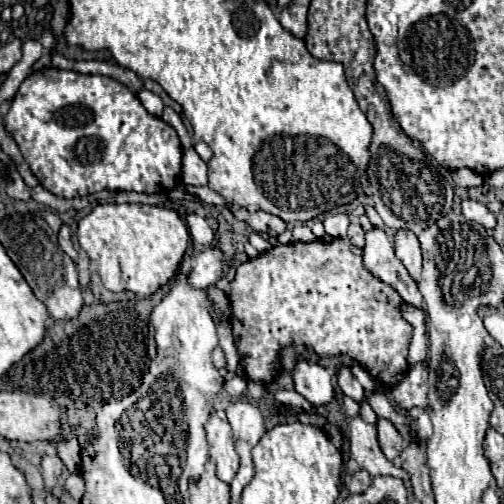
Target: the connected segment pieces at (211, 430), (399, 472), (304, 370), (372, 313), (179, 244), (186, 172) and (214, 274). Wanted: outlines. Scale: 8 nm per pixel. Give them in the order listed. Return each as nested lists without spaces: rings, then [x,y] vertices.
[[[210,416],[210,420],[204,424],[208,434],[208,446],[210,446],[210,458],[216,462],[216,476],[224,482],[232,482],[236,470],[238,470],[238,454],[234,450],[232,440],[232,428],[228,420],[222,420],[218,416]]]
[[[362,416],[348,418],[348,430],[350,430],[350,450],[352,458],[358,462],[360,468],[368,470],[370,476],[390,474],[396,478],[402,478],[404,484],[410,488],[410,478],[402,468],[396,468],[392,462],[384,458],[380,452],[378,440],[376,440],[376,426],[362,420]]]
[[[298,356],[292,372],[292,380],[298,394],[302,394],[314,406],[320,406],[320,404],[328,404],[334,398],[334,388],[332,388],[334,374],[336,374],[334,368],[312,364],[302,356]]]
[[[336,238],[332,244],[322,240],[316,242],[292,242],[286,246],[276,246],[254,260],[238,266],[236,278],[230,284],[232,292],[228,296],[232,306],[232,332],[238,352],[244,356],[246,376],[254,382],[268,384],[278,376],[278,350],[286,344],[304,344],[320,356],[348,354],[362,364],[370,376],[392,388],[408,372],[408,342],[412,336],[412,326],[400,316],[398,306],[402,298],[398,292],[380,280],[376,280],[362,266],[362,256],[350,252],[350,242],[346,238]]]
[[[100,204],[78,224],[78,242],[98,264],[104,286],[112,292],[132,292],[142,298],[154,294],[172,278],[188,248],[188,238],[188,228],[178,212],[166,206]]]
[[[194,148],[184,152],[182,158],[182,182],[188,186],[206,186],[206,162],[200,160],[200,156],[194,152]]]
[[[214,246],[200,252],[200,256],[196,258],[196,264],[192,264],[190,268],[188,280],[194,288],[208,288],[226,274],[226,268],[228,264],[226,264],[224,252]]]

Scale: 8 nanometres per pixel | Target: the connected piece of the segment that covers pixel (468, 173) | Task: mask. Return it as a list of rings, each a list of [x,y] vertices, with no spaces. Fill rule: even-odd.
[[[470,168],[454,170],[454,172],[452,172],[452,178],[454,178],[454,184],[456,184],[456,186],[464,186],[464,188],[480,186],[480,184],[482,184],[482,176],[476,174],[476,172],[470,170]]]

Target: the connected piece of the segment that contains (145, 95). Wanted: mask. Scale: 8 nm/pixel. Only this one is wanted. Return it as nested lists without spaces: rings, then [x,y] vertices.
[[[140,90],[138,92],[138,98],[140,98],[140,102],[142,102],[142,106],[152,114],[152,116],[162,116],[162,108],[164,108],[164,104],[162,104],[162,100],[156,96],[156,94],[152,94],[150,90]]]

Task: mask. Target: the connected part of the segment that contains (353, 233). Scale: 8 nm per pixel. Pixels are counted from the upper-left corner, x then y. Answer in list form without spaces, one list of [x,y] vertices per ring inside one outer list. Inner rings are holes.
[[[352,222],[350,228],[348,228],[348,240],[358,246],[358,248],[364,248],[364,230],[358,222]]]

